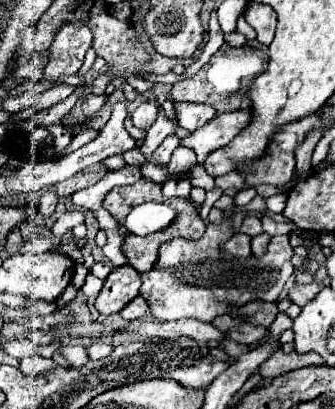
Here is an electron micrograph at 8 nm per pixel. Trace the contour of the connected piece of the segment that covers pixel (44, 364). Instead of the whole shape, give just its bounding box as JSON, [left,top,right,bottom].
[21,355,59,375]

